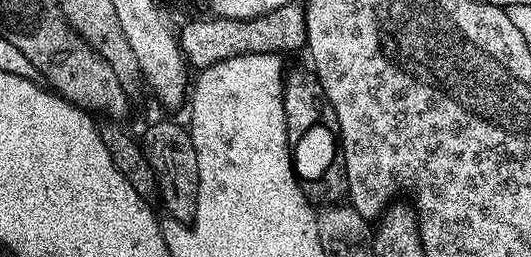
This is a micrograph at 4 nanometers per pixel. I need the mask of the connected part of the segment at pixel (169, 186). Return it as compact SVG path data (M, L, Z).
M159 120L144 130L141 147L155 175L158 195L163 195L166 215L190 225L198 210L197 150L193 146L190 131L171 120Z

